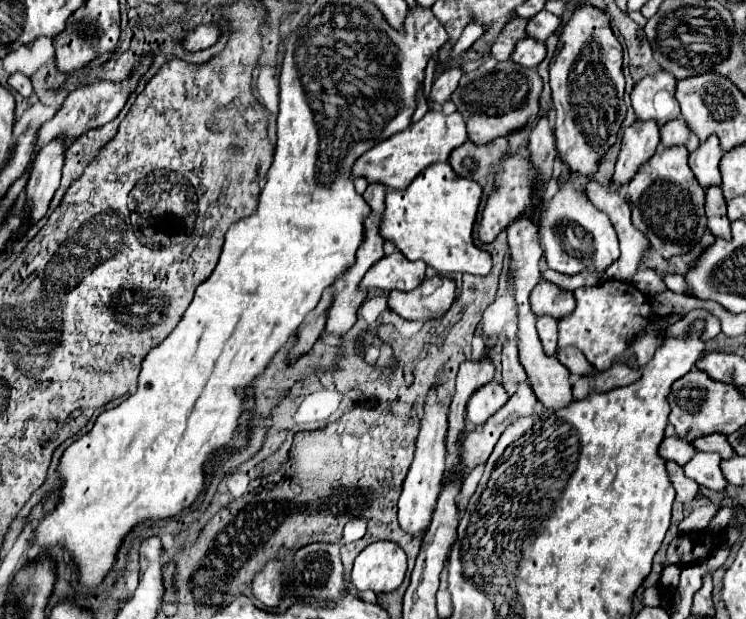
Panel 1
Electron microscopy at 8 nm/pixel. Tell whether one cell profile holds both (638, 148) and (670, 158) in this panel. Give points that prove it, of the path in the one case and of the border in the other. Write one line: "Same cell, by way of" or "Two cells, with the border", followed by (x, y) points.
Two cells, with the border (624, 189), (637, 174), (637, 171), (647, 161), (651, 160), (656, 150), (661, 146)

